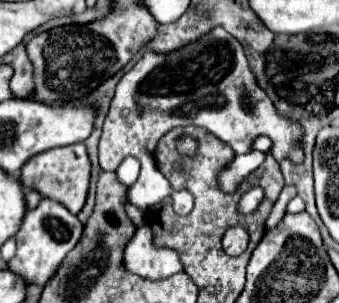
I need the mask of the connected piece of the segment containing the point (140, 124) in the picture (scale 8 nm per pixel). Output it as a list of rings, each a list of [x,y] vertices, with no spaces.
[[[221,27],[201,37],[201,41],[187,45],[181,53],[169,53],[169,57],[145,53],[117,85],[103,123],[99,163],[109,171],[117,169],[125,157],[141,161],[139,178],[127,189],[127,199],[135,207],[147,209],[171,195],[175,213],[187,215],[193,209],[191,193],[172,189],[153,157],[161,135],[179,125],[205,127],[235,153],[251,153],[255,139],[259,135],[267,135],[275,143],[277,155],[289,153],[289,160],[295,163],[303,161],[303,151],[299,147],[301,127],[277,115],[273,103],[265,97],[265,91],[261,91],[253,81],[241,43]]]

